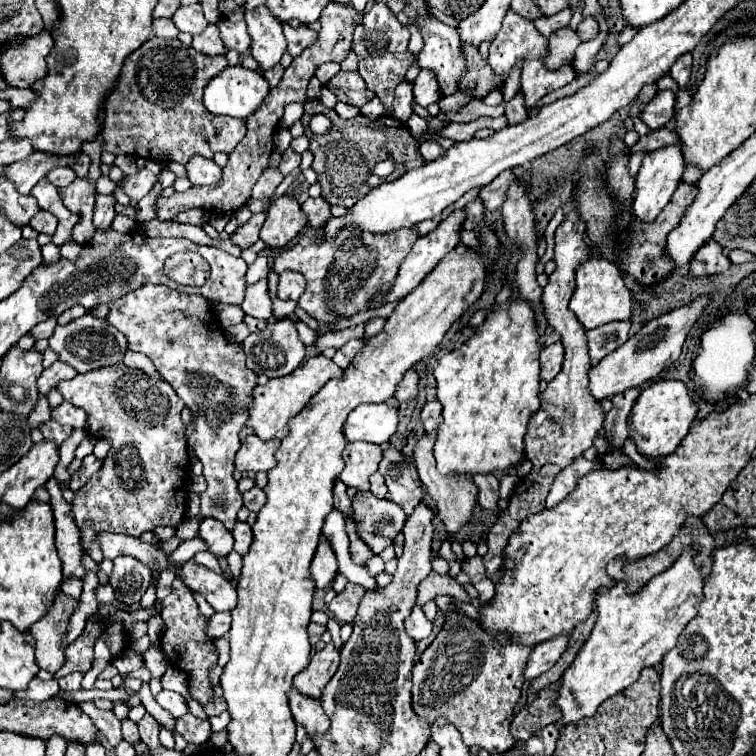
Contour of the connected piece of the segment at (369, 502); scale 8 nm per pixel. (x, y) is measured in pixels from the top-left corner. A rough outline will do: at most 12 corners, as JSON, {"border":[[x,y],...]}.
{"border":[[356,494],[358,536],[384,550],[402,532],[396,502]]}

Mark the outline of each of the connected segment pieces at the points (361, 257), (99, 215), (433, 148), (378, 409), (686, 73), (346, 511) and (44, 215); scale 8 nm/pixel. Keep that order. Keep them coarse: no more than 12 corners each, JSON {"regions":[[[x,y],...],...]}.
{"regions":[[[320,228],[274,260],[306,278],[298,304],[326,324],[382,298],[418,232],[334,240]],[[96,194],[94,226],[110,228],[116,198]],[[434,140],[420,144],[420,154],[428,162],[444,154]],[[388,404],[352,410],[348,442],[388,444],[398,428],[398,410]],[[684,54],[672,64],[668,74],[684,88],[690,78],[692,54]],[[340,480],[334,484],[334,508],[350,518],[354,514],[352,500]],[[38,210],[30,226],[36,232],[54,234],[58,220]]]}

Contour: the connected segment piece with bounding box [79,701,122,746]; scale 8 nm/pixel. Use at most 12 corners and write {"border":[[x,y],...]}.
{"border":[[91,701],[79,706],[112,746],[122,742],[120,720]]}

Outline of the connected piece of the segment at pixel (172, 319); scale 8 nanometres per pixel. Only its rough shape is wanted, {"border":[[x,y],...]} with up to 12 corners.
{"border":[[146,284],[108,324],[192,412],[200,516],[232,528],[256,374],[200,294]]}

